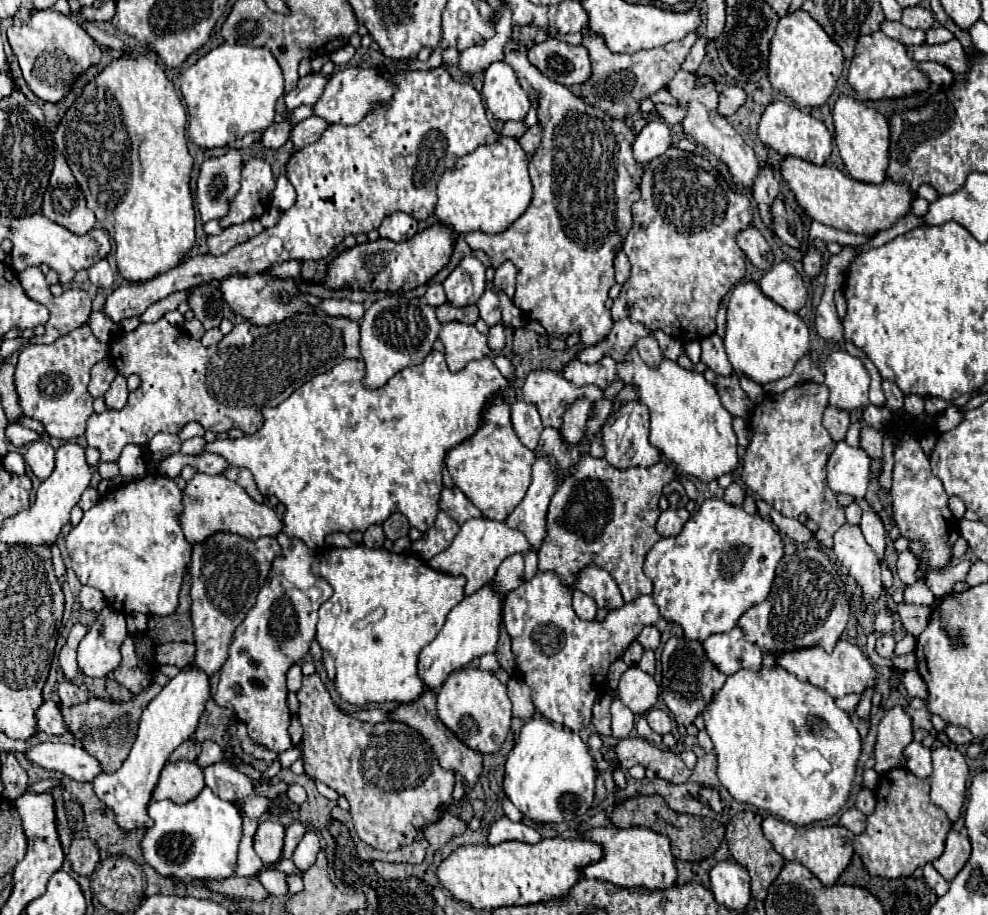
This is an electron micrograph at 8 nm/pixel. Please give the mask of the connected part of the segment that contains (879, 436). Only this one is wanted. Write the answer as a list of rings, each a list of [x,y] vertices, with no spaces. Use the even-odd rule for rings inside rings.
[[[863,428],[861,430],[861,448],[871,456],[881,460],[883,458],[883,432],[873,430],[873,428]]]

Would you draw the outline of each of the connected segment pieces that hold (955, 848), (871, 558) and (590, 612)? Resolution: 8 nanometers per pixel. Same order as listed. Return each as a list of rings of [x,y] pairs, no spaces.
[[[949,830],[947,834],[947,842],[945,842],[945,852],[933,862],[933,868],[947,880],[951,882],[957,872],[965,866],[967,858],[971,854],[971,844],[969,844],[969,838],[955,832],[955,830]]]
[[[845,524],[835,534],[833,552],[837,560],[849,570],[849,574],[857,580],[863,588],[865,602],[873,602],[879,598],[883,584],[881,584],[881,566],[877,554],[865,542],[859,526]]]
[[[579,590],[573,592],[573,608],[581,620],[593,620],[597,614],[597,604],[593,602],[593,598],[585,596]]]

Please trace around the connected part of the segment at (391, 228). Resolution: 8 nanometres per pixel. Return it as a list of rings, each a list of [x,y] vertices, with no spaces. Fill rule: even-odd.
[[[395,212],[395,214],[387,216],[383,220],[383,224],[379,226],[381,238],[387,238],[393,242],[405,242],[405,240],[413,238],[413,234],[417,234],[417,230],[419,230],[417,220],[405,212]]]

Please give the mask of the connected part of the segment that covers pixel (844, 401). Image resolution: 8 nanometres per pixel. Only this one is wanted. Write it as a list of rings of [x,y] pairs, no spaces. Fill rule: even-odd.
[[[835,350],[825,360],[825,386],[829,388],[829,404],[843,408],[843,410],[859,410],[869,404],[869,382],[871,376],[863,362],[845,350]]]

